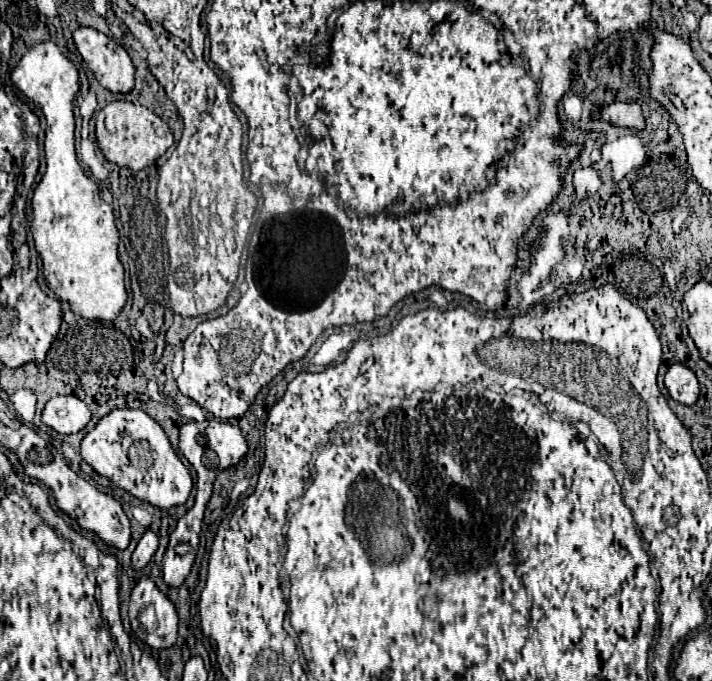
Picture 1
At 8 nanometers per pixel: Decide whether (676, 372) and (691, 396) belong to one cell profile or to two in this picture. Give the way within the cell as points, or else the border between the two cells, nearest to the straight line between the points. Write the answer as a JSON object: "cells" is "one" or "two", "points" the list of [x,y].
{"cells":"one","points":[[693,379]]}

